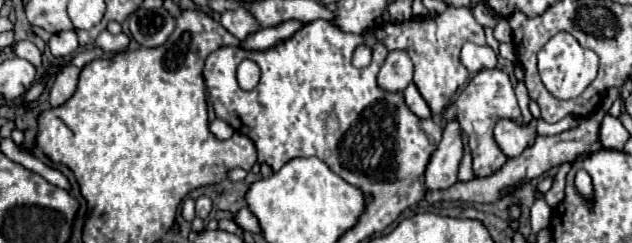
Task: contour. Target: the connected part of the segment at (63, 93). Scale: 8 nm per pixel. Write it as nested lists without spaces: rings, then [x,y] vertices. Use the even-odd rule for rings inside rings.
[[[71,64],[71,66],[63,68],[63,70],[57,74],[57,78],[55,78],[53,86],[51,86],[51,92],[49,92],[49,102],[51,102],[51,106],[61,106],[63,102],[67,102],[67,100],[71,98],[71,94],[73,94],[75,88],[77,88],[79,72],[81,72],[81,70]]]

